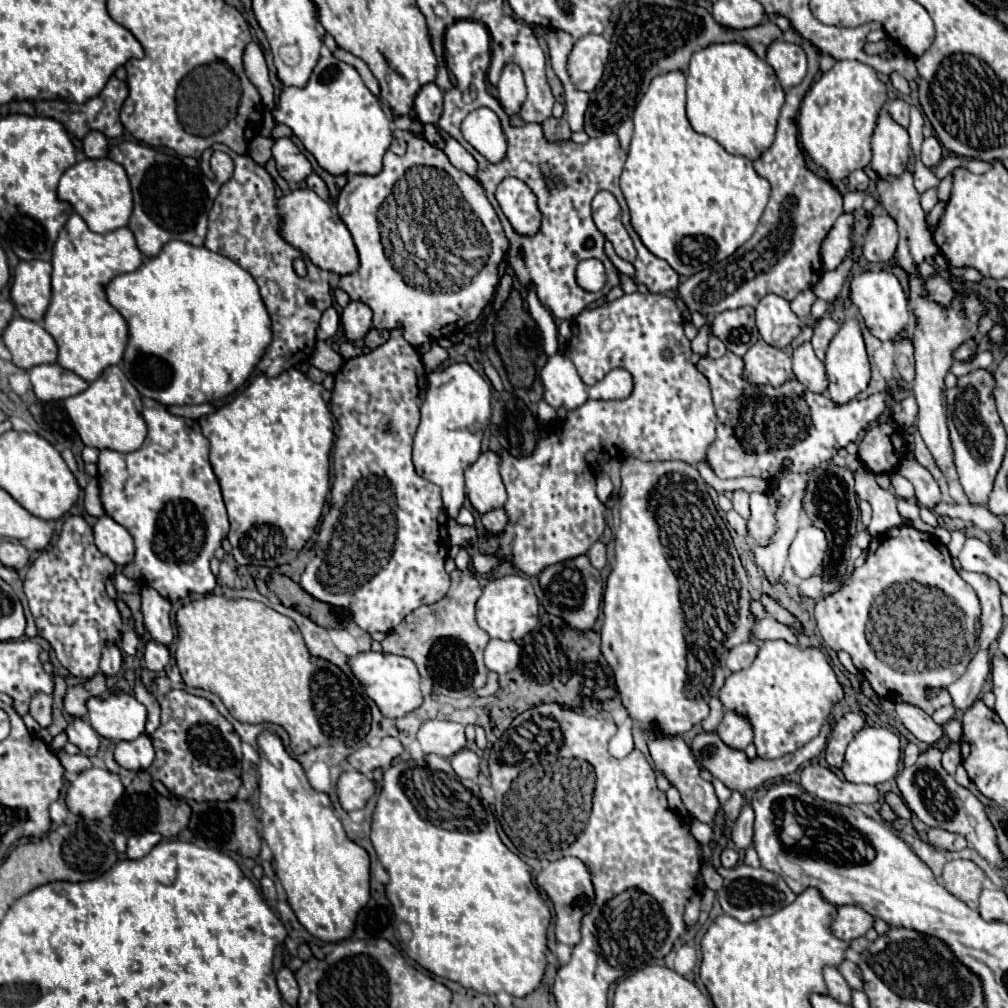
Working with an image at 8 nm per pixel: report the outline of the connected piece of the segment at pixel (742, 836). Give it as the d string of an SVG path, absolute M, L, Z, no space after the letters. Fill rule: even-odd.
M746 805L740 813L740 817L736 819L736 827L732 831L732 841L738 845L738 849L746 849L752 845L752 837L754 837L754 809L750 805Z

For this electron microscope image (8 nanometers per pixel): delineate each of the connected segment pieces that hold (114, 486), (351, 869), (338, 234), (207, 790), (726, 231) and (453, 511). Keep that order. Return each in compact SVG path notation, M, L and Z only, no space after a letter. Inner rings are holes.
M146 397L142 403L142 415L148 425L148 435L142 447L132 453L102 449L98 459L100 499L106 515L128 529L136 547L134 559L122 567L122 573L128 579L138 581L142 587L156 589L168 601L178 601L192 593L210 593L216 587L216 577L210 571L210 557L226 537L230 525L218 479L208 461L208 439L202 435L198 421L170 415L158 401Z
M266 729L258 735L258 805L260 805L260 821L268 847L274 855L276 875L286 891L288 903L296 913L298 921L320 941L342 941L352 935L352 925L356 921L356 913L370 899L370 859L368 853L358 847L354 841L348 841L340 819L332 811L332 801L326 793L316 791L304 767L288 755L282 745L280 735Z
M292 189L276 199L276 207L280 217L280 237L308 255L314 265L336 275L354 273L358 269L358 253L350 231L338 217L336 209L320 199L312 189Z
M172 689L162 695L162 723L150 735L156 749L156 759L150 767L154 781L162 781L166 789L184 799L194 801L230 801L240 789L242 749L240 737L218 709L202 697L182 689Z
M682 71L656 77L636 105L632 119L634 135L620 189L630 209L632 227L646 249L668 261L680 277L692 277L730 257L752 237L768 203L768 181L758 177L752 161L726 153L714 139L690 127L686 119L686 75ZM700 235L702 255L682 251L684 237L700 239Z
M466 361L462 363L452 363L446 369L436 369L428 373L428 389L426 389L426 399L420 407L420 425L414 435L414 465L420 477L432 481L442 489L442 501L450 517L456 517L462 503L464 503L464 469L476 461L480 455L480 441L484 435L484 427L488 425L491 415L491 386L482 379Z

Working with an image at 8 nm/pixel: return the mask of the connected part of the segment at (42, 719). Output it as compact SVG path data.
M36 693L30 701L30 715L40 723L40 727L48 727L52 723L52 695Z

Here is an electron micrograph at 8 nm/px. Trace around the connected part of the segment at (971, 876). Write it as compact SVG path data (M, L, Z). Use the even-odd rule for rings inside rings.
M956 859L944 865L942 871L942 881L944 887L958 897L960 901L964 901L970 909L978 907L978 895L982 891L982 881L986 879L984 871L974 865L972 861L966 859Z

